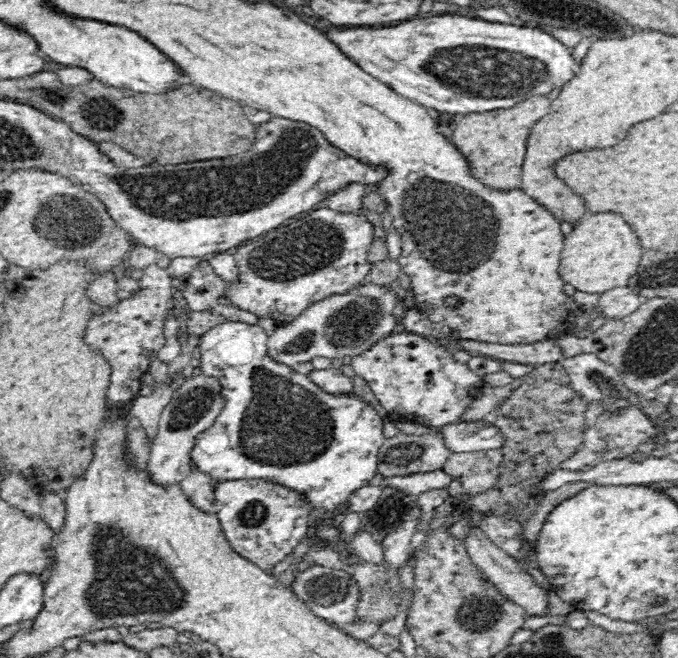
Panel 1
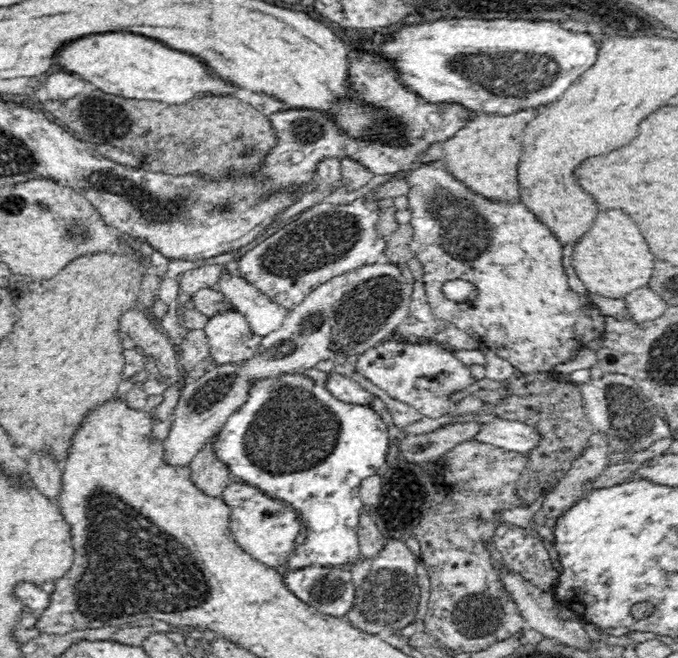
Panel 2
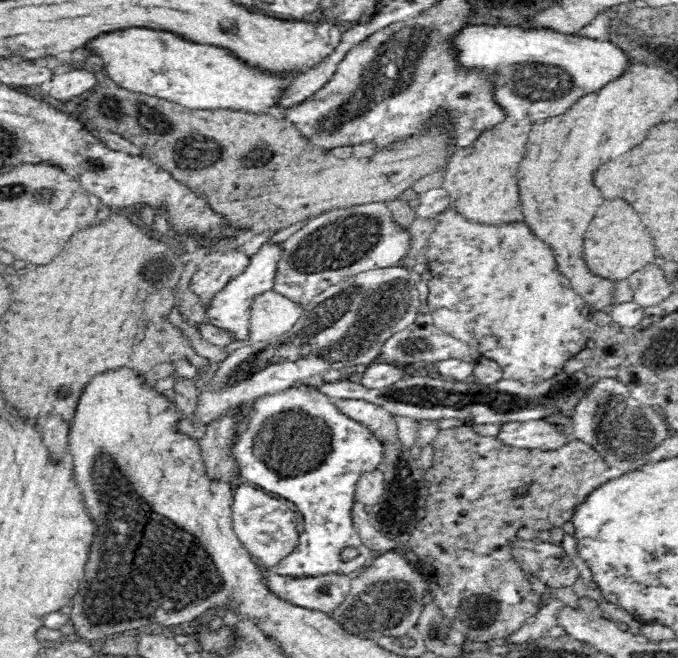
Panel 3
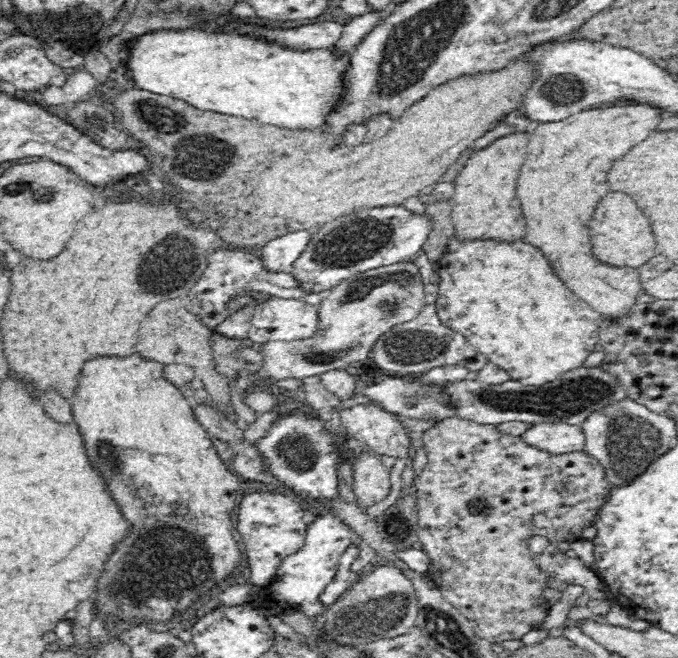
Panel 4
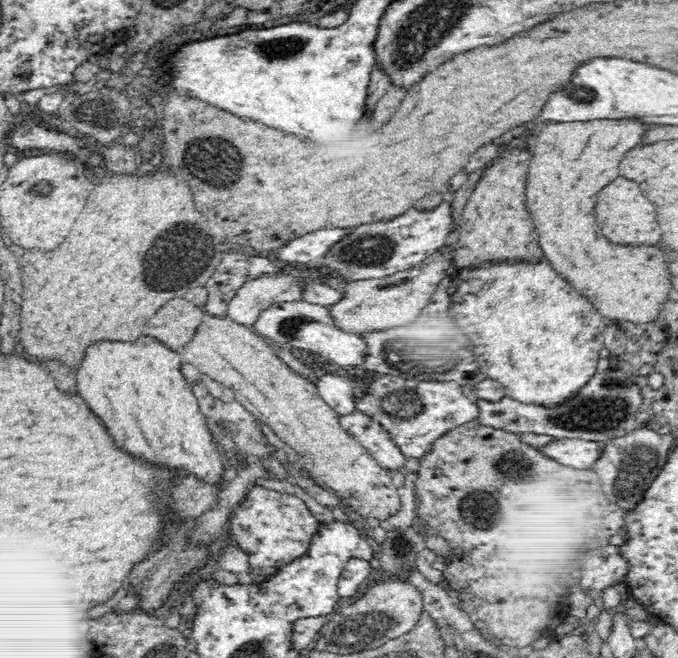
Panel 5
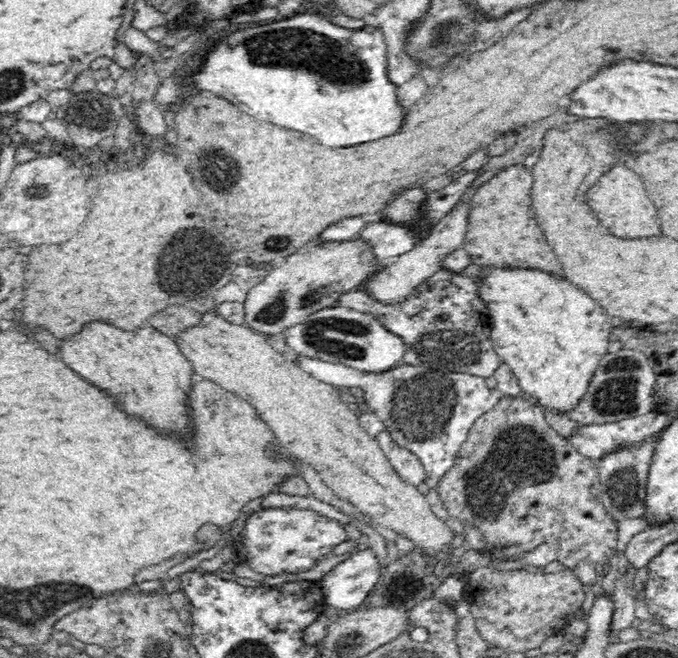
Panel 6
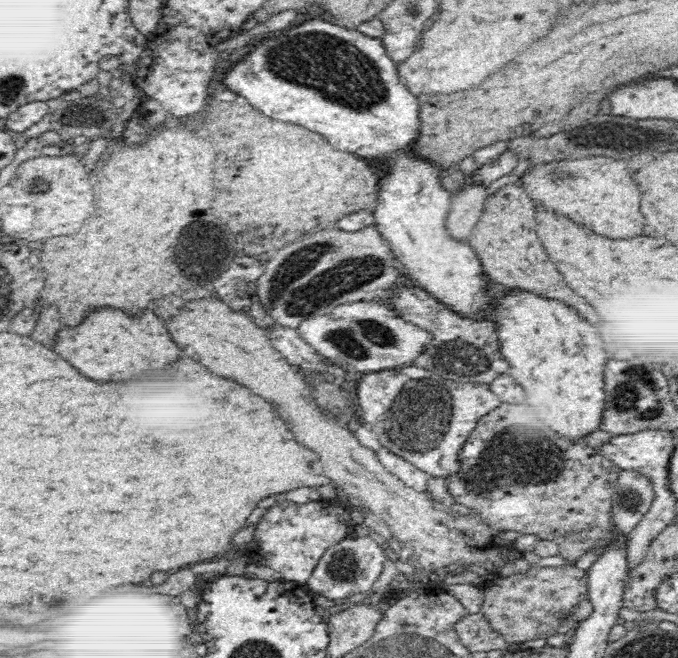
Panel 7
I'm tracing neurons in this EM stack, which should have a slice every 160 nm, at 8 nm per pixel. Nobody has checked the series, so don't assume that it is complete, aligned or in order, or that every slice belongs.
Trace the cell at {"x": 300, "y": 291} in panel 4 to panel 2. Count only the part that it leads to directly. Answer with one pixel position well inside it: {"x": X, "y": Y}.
{"x": 206, "y": 277}

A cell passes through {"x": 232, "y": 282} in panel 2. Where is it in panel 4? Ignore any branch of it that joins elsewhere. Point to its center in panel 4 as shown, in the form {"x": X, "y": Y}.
{"x": 279, "y": 320}

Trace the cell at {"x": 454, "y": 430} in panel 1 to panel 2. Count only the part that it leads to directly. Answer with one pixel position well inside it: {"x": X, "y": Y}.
{"x": 517, "y": 436}

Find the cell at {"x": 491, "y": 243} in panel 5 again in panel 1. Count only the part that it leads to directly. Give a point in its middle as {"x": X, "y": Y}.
{"x": 493, "y": 143}

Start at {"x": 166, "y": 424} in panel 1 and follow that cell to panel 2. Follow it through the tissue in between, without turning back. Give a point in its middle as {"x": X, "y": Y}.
{"x": 351, "y": 314}

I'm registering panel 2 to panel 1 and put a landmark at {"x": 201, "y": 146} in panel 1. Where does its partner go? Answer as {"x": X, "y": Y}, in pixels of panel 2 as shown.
{"x": 198, "y": 148}

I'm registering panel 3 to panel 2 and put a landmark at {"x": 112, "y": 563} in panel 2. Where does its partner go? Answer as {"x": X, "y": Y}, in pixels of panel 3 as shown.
{"x": 114, "y": 569}

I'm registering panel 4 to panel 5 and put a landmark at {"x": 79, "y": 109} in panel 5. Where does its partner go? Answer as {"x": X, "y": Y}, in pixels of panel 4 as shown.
{"x": 76, "y": 112}

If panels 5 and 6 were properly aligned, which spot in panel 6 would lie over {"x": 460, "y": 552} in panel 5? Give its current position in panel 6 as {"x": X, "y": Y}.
{"x": 463, "y": 554}

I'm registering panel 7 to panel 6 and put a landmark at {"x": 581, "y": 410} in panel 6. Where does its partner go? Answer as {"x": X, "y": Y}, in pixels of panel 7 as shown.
{"x": 585, "y": 416}

